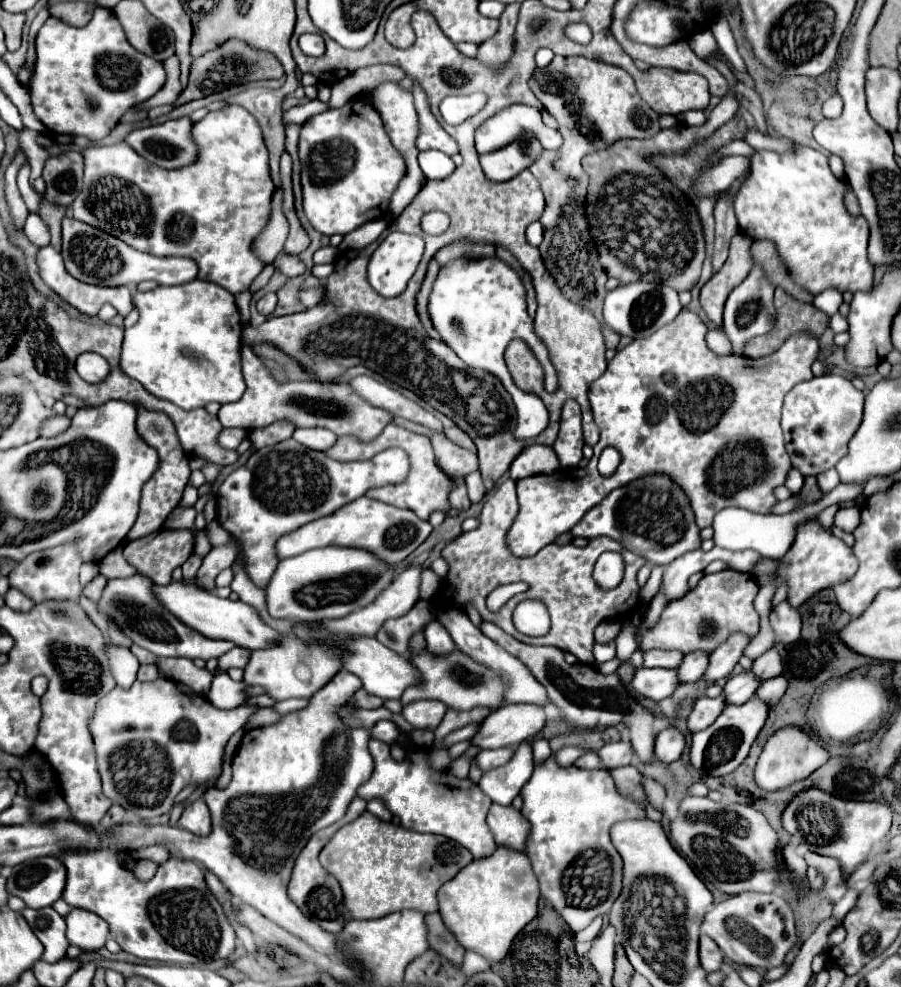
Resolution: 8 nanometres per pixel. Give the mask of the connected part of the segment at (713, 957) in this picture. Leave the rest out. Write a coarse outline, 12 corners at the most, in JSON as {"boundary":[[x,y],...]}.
{"boundary":[[701,935],[699,955],[705,971],[719,971],[725,957],[717,943]]}

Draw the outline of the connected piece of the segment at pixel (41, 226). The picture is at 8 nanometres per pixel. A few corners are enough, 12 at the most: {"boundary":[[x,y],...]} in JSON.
{"boundary":[[29,215],[25,235],[35,247],[49,245],[49,231]]}

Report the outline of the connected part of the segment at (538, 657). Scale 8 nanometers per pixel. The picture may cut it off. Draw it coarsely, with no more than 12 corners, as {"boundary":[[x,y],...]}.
{"boundary":[[479,629],[529,667],[573,727],[623,723],[653,763],[655,715],[617,673],[569,665],[561,649]]}

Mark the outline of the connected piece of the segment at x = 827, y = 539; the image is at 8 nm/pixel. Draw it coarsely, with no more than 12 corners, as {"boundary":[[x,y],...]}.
{"boundary":[[805,523],[777,575],[799,607],[853,577],[857,559],[831,531]]}

